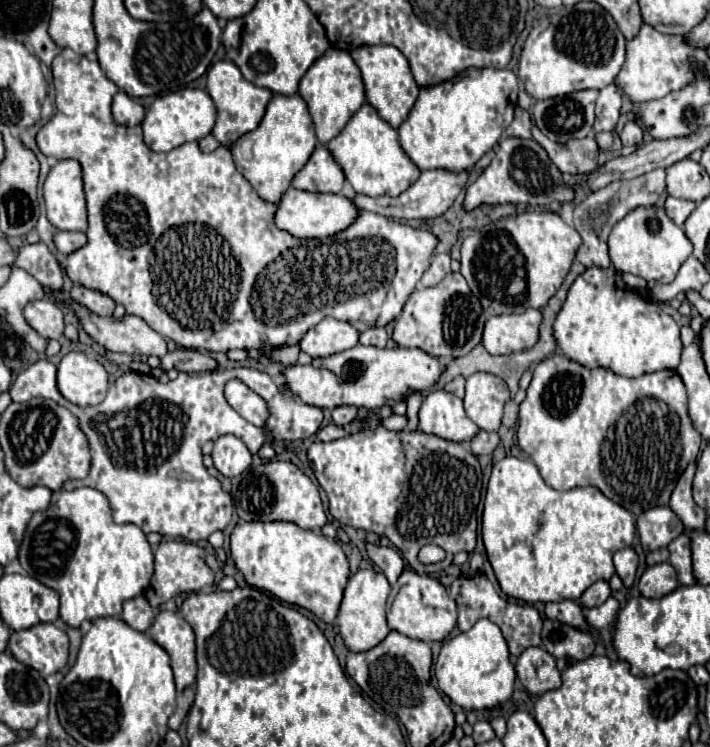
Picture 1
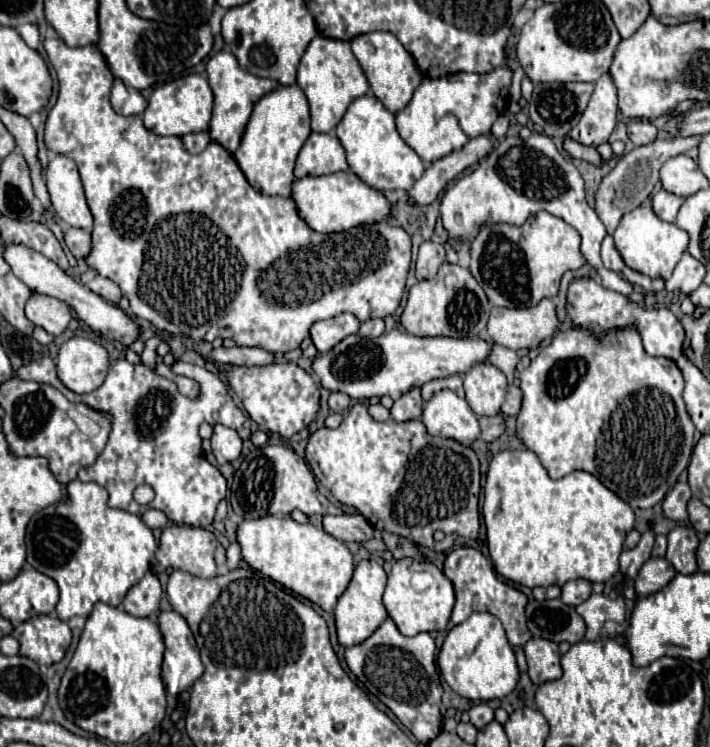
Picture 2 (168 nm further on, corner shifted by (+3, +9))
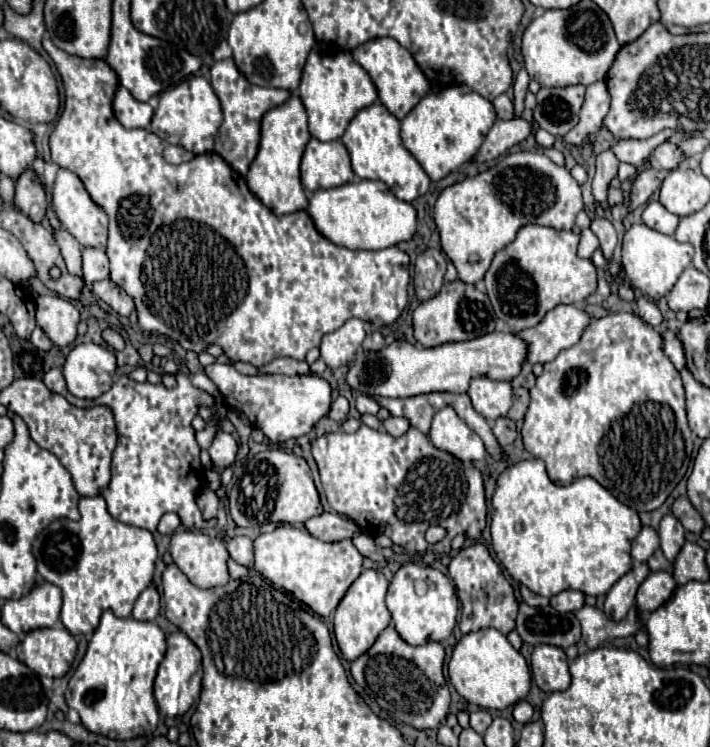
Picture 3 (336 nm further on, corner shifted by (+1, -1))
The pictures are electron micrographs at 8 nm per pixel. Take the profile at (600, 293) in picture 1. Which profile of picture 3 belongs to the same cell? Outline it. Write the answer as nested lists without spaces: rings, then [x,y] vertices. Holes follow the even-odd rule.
[[[668,330],[662,334],[664,338],[664,352],[670,358],[670,362],[676,366],[676,370],[682,370],[686,366],[686,358],[684,358],[684,348],[682,342]]]

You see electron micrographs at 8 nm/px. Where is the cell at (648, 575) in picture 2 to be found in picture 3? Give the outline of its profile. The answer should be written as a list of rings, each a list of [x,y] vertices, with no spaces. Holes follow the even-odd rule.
[[[652,572],[638,588],[636,594],[638,610],[644,614],[654,612],[674,594],[674,588],[676,588],[676,580],[672,578],[670,572]]]

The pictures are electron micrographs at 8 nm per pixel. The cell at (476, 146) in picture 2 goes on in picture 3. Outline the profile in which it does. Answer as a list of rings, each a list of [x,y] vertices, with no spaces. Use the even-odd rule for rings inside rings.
[[[512,116],[510,120],[496,120],[490,132],[486,134],[484,144],[478,150],[478,160],[494,160],[504,154],[508,148],[526,140],[532,132],[532,122],[524,120],[522,116]]]

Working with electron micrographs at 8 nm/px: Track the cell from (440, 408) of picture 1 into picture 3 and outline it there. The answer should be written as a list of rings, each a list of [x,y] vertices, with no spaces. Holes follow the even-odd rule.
[[[444,408],[434,416],[428,436],[436,448],[450,452],[462,462],[482,460],[486,456],[486,448],[480,436],[470,430],[452,408]]]

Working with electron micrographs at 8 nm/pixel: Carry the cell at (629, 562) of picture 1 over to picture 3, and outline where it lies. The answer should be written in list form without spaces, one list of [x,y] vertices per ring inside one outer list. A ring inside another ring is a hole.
[[[644,526],[642,532],[632,540],[632,558],[636,562],[646,562],[658,546],[660,546],[658,532],[652,526]]]

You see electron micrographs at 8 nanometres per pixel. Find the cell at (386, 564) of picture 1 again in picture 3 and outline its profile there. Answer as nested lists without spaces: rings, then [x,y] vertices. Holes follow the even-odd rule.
[[[322,512],[320,516],[314,516],[310,520],[304,522],[306,530],[324,542],[338,542],[344,538],[354,538],[358,526],[348,520],[348,518],[340,518],[334,512]]]

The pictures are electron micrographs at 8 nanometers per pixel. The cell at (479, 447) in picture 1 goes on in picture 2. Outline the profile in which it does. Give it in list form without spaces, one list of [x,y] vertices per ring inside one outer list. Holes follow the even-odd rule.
[[[478,416],[478,422],[480,422],[480,428],[482,428],[480,440],[484,440],[484,442],[492,442],[504,432],[504,418],[502,416],[492,416],[492,418]]]

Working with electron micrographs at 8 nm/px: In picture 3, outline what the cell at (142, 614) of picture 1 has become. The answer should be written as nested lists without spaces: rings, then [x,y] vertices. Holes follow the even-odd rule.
[[[152,584],[150,588],[146,588],[136,606],[134,606],[134,612],[132,612],[132,618],[136,620],[154,620],[158,616],[158,610],[160,610],[160,596],[156,592],[156,586]]]

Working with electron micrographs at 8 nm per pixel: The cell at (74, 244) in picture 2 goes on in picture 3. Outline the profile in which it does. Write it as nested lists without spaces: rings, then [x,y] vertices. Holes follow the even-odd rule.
[[[84,248],[82,268],[84,268],[86,282],[96,282],[96,280],[108,278],[110,266],[108,266],[106,252],[102,248]]]

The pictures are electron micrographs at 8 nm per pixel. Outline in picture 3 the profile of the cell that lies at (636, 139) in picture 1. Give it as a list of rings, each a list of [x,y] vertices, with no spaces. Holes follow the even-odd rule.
[[[664,142],[660,144],[648,158],[650,166],[652,168],[658,168],[658,170],[674,170],[680,166],[680,162],[684,160],[686,156],[682,156],[682,150],[678,148],[678,144],[674,142]]]

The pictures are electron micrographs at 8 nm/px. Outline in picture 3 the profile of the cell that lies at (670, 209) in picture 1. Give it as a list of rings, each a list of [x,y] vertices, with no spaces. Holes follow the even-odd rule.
[[[650,202],[646,206],[646,210],[642,212],[642,222],[652,228],[652,230],[658,230],[662,234],[674,234],[676,226],[678,226],[678,216],[668,212],[660,202]]]

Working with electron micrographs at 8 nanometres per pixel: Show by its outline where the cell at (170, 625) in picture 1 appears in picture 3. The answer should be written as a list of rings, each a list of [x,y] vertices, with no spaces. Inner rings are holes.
[[[174,632],[168,638],[166,656],[160,662],[158,674],[156,674],[156,680],[154,680],[154,700],[158,704],[158,710],[164,716],[170,716],[170,718],[186,714],[200,696],[200,682],[202,682],[200,650],[194,646],[194,642],[186,634]]]

